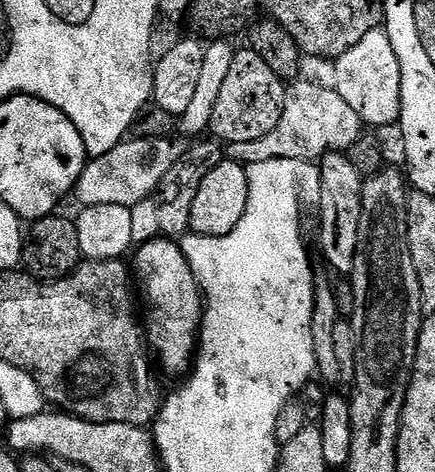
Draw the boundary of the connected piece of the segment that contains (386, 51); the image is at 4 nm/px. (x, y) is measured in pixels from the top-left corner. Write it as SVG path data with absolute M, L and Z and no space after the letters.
M382 28L374 29L357 47L345 51L335 62L333 87L357 111L364 126L392 125L399 119L401 111L401 67L397 63L397 51Z

